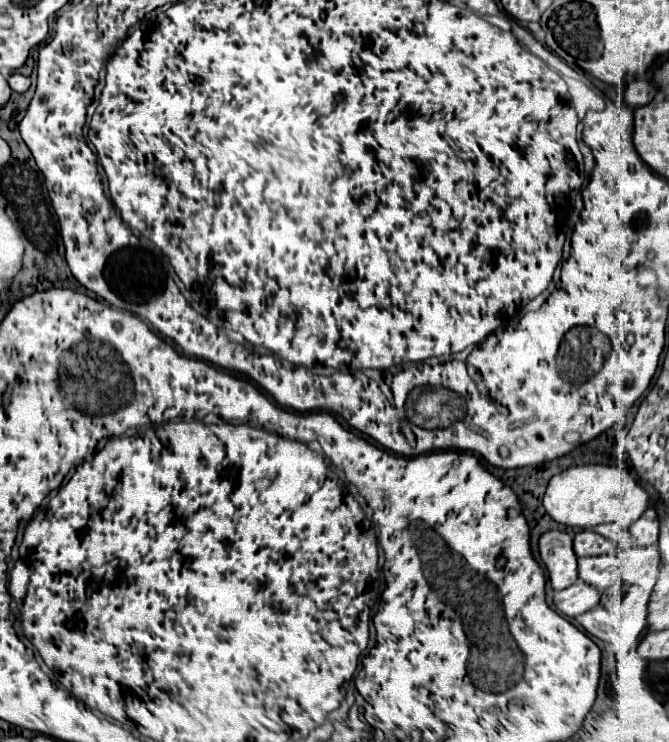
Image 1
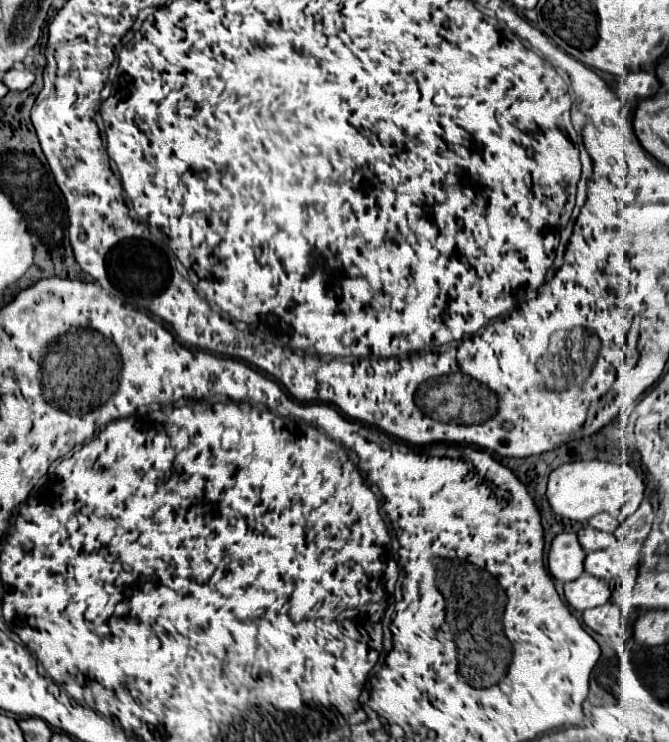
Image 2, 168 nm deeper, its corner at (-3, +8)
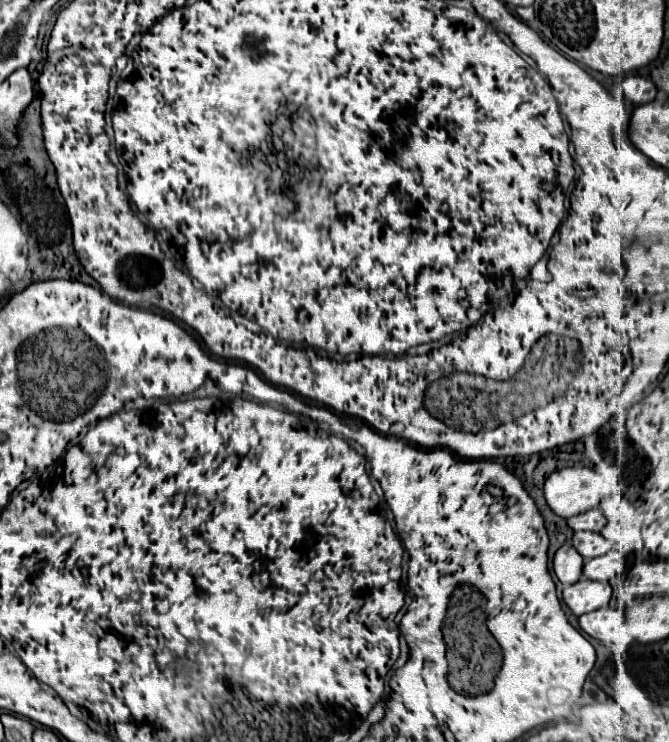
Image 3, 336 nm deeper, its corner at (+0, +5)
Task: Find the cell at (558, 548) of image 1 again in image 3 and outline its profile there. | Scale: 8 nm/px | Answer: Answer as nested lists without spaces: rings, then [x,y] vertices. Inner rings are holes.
[[[566,543],[556,551],[554,573],[560,579],[560,583],[564,583],[564,585],[576,583],[578,581],[578,571],[582,575],[582,565],[584,565],[584,559],[582,559],[582,555],[578,555],[578,551],[572,545]]]

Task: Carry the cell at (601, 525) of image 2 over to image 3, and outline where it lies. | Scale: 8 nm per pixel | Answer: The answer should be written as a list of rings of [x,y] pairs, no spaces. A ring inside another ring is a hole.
[[[600,509],[586,511],[582,515],[574,515],[572,519],[566,519],[568,527],[574,531],[600,531],[606,525],[606,517]]]

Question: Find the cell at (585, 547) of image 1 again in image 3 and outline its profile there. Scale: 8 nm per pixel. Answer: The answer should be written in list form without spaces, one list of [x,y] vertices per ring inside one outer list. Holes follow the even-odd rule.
[[[578,531],[578,533],[574,533],[572,545],[584,559],[600,557],[600,555],[604,555],[604,553],[608,553],[612,549],[612,543],[606,541],[600,533],[594,533],[594,531]]]

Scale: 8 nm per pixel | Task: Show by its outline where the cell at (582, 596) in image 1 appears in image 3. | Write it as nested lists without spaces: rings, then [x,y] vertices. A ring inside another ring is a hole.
[[[582,577],[578,583],[566,585],[562,591],[562,597],[564,597],[564,603],[570,607],[570,611],[576,617],[580,617],[584,613],[606,607],[612,597],[612,587],[608,583],[596,583]]]

